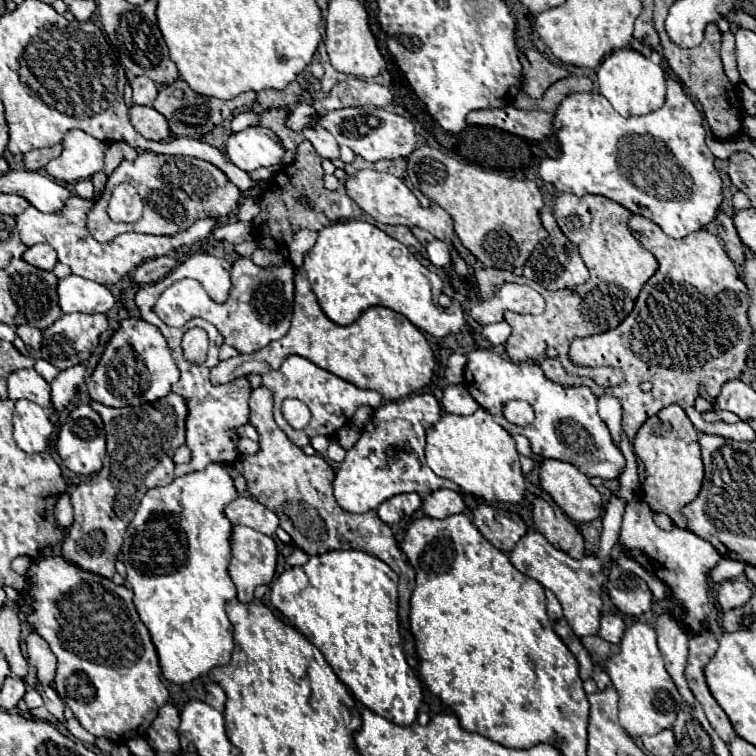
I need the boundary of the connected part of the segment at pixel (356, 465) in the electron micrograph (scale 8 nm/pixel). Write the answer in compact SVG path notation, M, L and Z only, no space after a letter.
M415 393L401 403L383 403L363 427L359 441L347 451L333 479L335 501L351 513L367 513L399 493L431 493L449 489L453 481L437 477L425 463L425 433L441 417L441 405L431 393Z

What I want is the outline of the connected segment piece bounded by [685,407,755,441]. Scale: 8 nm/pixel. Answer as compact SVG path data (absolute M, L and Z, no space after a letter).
M689 407L687 417L691 419L691 423L697 427L699 433L707 433L707 435L719 435L725 439L733 439L733 441L753 441L755 439L755 431L749 427L749 423L745 421L737 421L737 423L725 423L725 421L703 421L701 413L695 411L693 407Z

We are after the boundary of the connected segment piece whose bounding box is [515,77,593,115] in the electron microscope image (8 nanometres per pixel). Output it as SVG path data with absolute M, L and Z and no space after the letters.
M565 77L557 83L553 83L545 95L541 99L529 99L527 95L519 93L515 99L515 107L517 109L537 109L537 111L547 111L551 115L555 115L559 103L571 95L571 93L579 93L579 91L591 91L593 83L589 77Z

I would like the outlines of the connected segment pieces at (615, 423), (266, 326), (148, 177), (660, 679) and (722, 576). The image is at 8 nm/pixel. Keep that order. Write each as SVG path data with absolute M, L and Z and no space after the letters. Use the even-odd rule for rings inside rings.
M601 397L599 399L599 415L605 421L605 425L609 427L609 433L613 435L613 443L617 443L617 447L621 445L621 405L615 397Z
M239 257L233 263L233 287L225 303L215 303L195 279L181 279L161 293L155 311L163 323L171 327L183 327L189 319L201 317L217 327L227 345L235 347L239 353L255 353L289 331L295 295L293 273L295 269L287 259L279 265L257 267L249 257Z
M143 151L139 153L135 161L121 163L109 175L103 195L95 201L93 209L87 215L87 229L99 243L107 243L113 237L127 233L127 231L149 233L149 235L173 235L173 233L189 229L197 219L227 217L233 209L237 209L239 199L241 199L241 191L227 179L227 175L221 169L217 169L209 161L195 159L195 157L157 155L151 151ZM119 183L131 183L139 191L145 203L143 217L135 221L133 225L115 223L107 215L107 203L111 199L111 191Z
M633 623L621 641L621 651L605 661L613 687L619 693L619 721L631 737L657 735L663 729L671 729L681 705L681 695L663 667L663 657L657 647L655 629L645 623Z
M721 559L719 565L709 571L709 577L711 577L711 581L721 583L721 581L725 581L725 579L735 579L735 577L743 575L743 569L745 569L745 563L741 563L741 561Z

